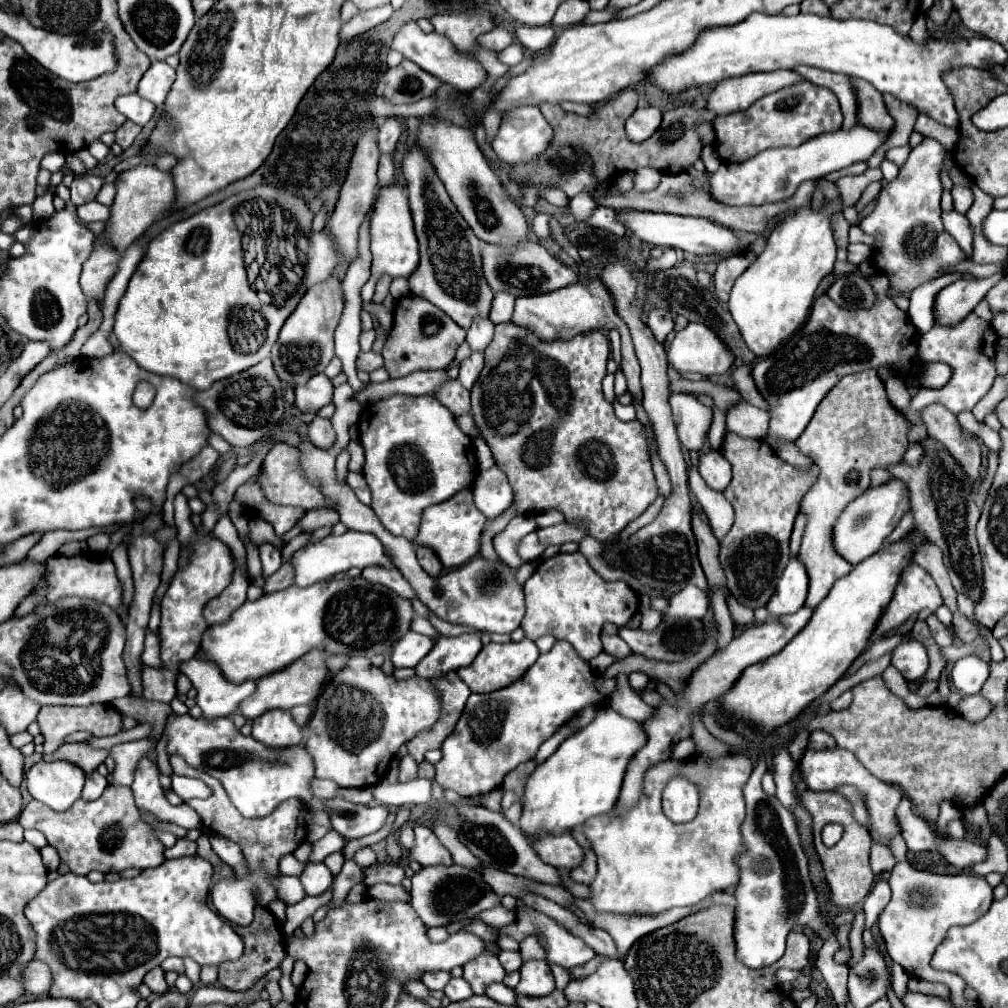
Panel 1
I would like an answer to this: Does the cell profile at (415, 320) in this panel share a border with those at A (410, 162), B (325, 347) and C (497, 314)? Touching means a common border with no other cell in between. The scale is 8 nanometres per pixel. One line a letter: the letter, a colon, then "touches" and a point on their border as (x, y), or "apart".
A: touches (440, 309)
B: apart
C: apart

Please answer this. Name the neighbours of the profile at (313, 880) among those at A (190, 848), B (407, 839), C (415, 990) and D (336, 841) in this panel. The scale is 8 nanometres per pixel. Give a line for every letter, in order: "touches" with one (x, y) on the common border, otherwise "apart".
A: apart
B: apart
C: apart
D: touches (316, 861)

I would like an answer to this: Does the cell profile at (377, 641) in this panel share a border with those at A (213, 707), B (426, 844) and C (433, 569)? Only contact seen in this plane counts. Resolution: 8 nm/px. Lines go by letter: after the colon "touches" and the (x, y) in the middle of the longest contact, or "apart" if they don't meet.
A: touches (225, 675)
B: apart
C: apart

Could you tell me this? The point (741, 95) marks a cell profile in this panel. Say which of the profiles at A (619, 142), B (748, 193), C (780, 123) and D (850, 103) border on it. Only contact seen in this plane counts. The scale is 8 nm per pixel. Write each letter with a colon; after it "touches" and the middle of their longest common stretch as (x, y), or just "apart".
A: touches (712, 110)
B: apart
C: touches (760, 98)
D: touches (800, 74)

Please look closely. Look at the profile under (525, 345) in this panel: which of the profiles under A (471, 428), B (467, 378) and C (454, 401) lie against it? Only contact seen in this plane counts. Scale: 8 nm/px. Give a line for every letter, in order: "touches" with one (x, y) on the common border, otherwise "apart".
A: touches (476, 424)
B: touches (480, 372)
C: touches (470, 402)

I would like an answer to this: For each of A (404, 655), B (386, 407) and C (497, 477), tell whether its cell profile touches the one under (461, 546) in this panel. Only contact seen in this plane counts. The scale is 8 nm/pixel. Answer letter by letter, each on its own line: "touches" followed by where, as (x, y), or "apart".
A: apart
B: touches (433, 505)
C: touches (477, 507)

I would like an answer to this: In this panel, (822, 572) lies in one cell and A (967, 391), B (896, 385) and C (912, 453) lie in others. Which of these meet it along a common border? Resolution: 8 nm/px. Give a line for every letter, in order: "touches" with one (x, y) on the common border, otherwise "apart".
A: touches (908, 426)
B: touches (888, 398)
C: touches (905, 451)

